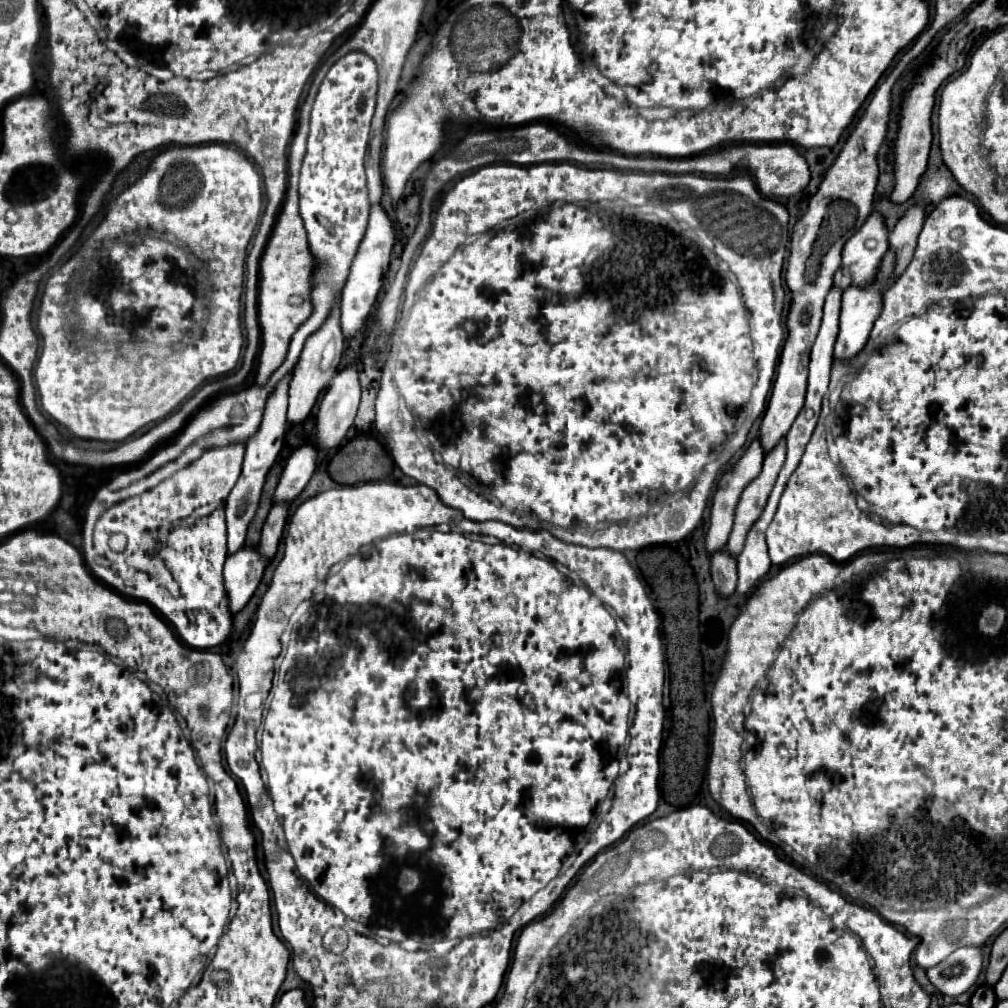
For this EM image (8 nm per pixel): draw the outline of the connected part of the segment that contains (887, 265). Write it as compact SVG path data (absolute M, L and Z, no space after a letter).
M888 252L882 266L880 266L880 272L876 276L876 280L872 282L872 286L868 288L856 288L856 286L850 286L844 294L842 294L842 308L840 308L840 332L838 332L838 338L836 338L836 346L834 346L834 358L836 360L850 360L854 358L868 342L868 336L870 336L870 330L874 326L874 320L878 318L880 310L882 310L882 284L890 274L892 274L892 268L894 268L894 254Z

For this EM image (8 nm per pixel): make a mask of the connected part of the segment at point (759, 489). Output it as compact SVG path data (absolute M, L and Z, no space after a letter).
M782 440L766 458L764 458L764 466L760 476L750 482L750 486L746 486L746 490L740 496L738 508L736 508L736 518L734 518L734 528L728 540L728 552L736 558L742 552L746 534L750 532L750 526L754 526L754 522L762 516L762 508L766 508L770 490L778 478L778 472L784 464L786 458L786 442Z

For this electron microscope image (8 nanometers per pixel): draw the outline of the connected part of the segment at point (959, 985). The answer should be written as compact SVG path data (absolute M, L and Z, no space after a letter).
M962 946L954 950L944 962L926 970L930 984L944 996L960 996L966 992L982 972L980 948Z

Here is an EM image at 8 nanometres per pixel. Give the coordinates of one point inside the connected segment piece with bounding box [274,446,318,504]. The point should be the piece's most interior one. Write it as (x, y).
(300, 467)

